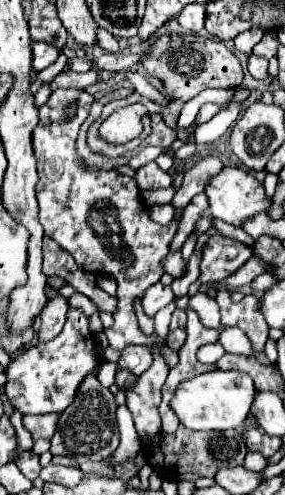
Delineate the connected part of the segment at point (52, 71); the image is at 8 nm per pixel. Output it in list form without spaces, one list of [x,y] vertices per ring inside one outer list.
[[[63,51],[59,52],[59,57],[57,58],[54,64],[50,65],[48,68],[42,70],[41,72],[37,73],[36,80],[31,84],[31,92],[33,95],[36,94],[37,90],[41,87],[44,83],[50,83],[52,80],[63,71],[68,58],[65,56]]]

